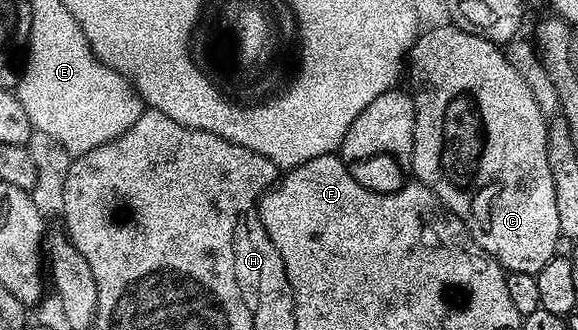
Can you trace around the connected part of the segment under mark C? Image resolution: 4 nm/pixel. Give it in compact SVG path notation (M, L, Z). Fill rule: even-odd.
M456 25L422 30L413 42L407 56L407 79L413 82L411 94L415 105L415 149L413 150L412 174L416 182L428 187L441 200L446 211L457 216L465 223L469 235L487 254L506 272L531 273L536 275L547 261L558 254L557 243L562 242L559 229L559 209L555 209L555 181L551 181L551 165L547 165L547 133L549 124L547 116L535 105L535 97L531 97L531 89L527 89L527 81L511 69L511 61L507 61L504 50L498 44L487 41L475 33L467 33Z

